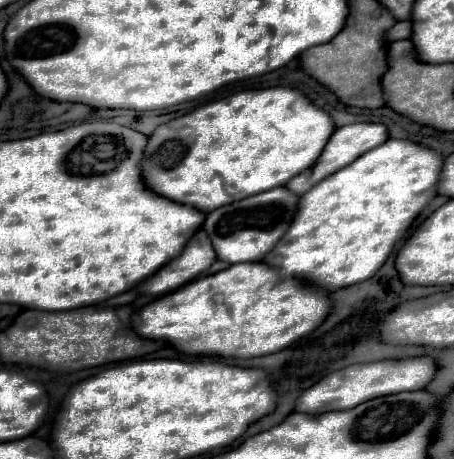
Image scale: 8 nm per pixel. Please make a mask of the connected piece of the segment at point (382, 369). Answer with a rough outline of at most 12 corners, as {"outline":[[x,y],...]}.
{"outline":[[431,358],[353,364],[307,388],[293,412],[349,410],[421,390]]}

